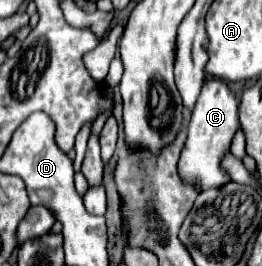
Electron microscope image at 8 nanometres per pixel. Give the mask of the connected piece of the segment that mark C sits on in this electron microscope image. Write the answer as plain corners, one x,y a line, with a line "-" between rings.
220,80
206,82
196,106
190,116
188,136
178,160
178,174
184,182
192,184
196,192
204,192
208,188
220,188
228,184
228,174
222,170
222,160
230,152
232,138
238,130
238,98
228,90
228,86

